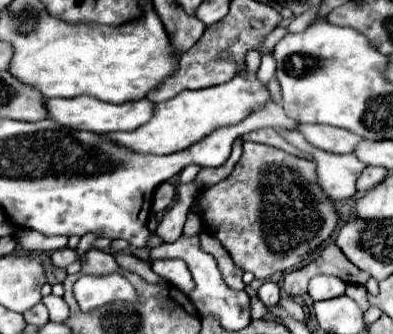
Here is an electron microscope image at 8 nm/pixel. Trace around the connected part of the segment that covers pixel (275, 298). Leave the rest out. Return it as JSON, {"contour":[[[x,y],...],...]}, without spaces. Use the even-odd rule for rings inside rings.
{"contour":[[[266,281],[260,289],[258,289],[258,299],[264,305],[276,305],[280,301],[280,287],[274,281]]]}

